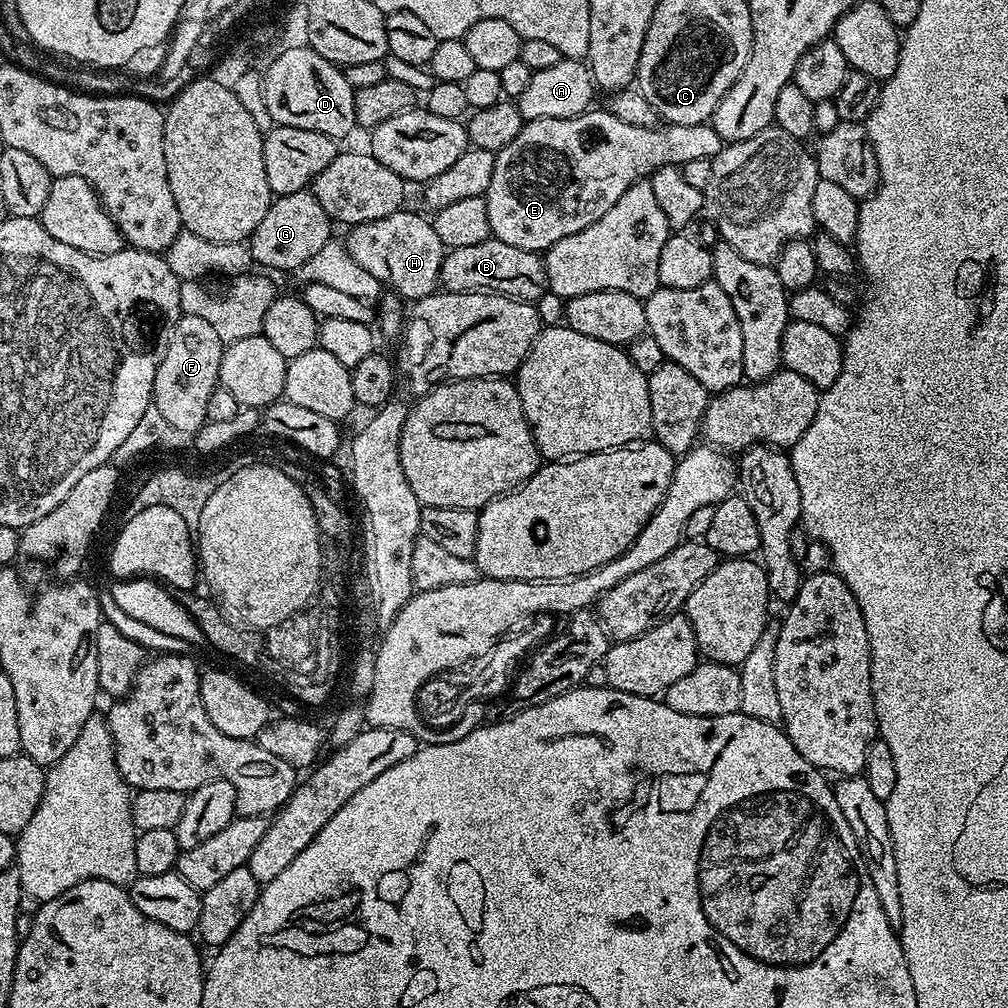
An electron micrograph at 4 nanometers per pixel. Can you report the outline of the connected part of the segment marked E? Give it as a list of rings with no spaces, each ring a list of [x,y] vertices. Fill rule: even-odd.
[[[596,111],[574,118],[527,121],[517,137],[496,153],[494,175],[483,195],[495,239],[518,246],[518,250],[543,254],[554,242],[562,242],[562,238],[598,222],[637,180],[651,177],[667,164],[711,160],[726,143],[711,123],[665,123],[643,128],[624,122],[610,111]]]

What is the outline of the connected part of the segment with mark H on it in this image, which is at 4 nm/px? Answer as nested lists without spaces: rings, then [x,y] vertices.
[[[401,210],[369,224],[349,227],[346,245],[351,258],[372,274],[381,286],[388,287],[389,284],[395,295],[411,302],[437,291],[446,249],[438,234],[434,234],[434,226],[427,215],[419,216],[408,211]]]

